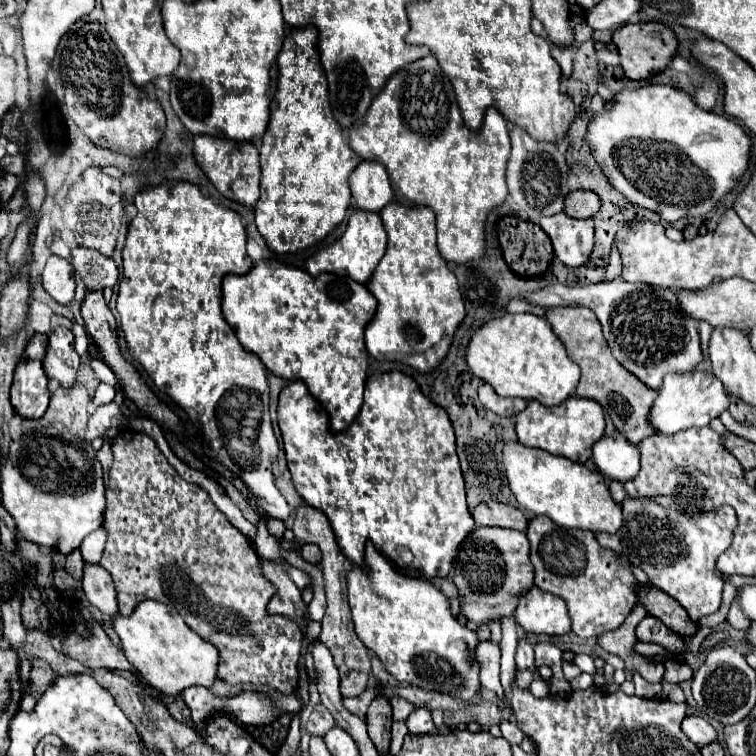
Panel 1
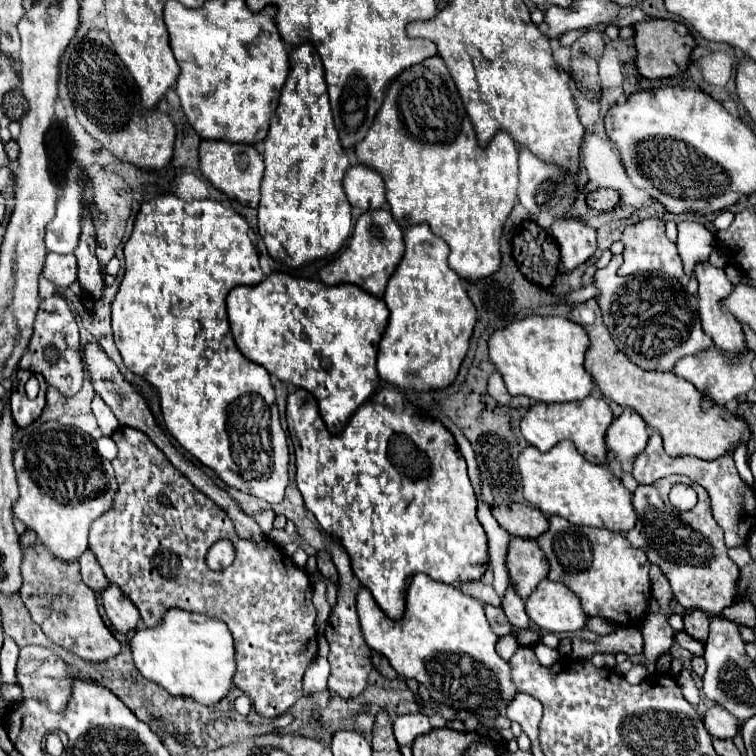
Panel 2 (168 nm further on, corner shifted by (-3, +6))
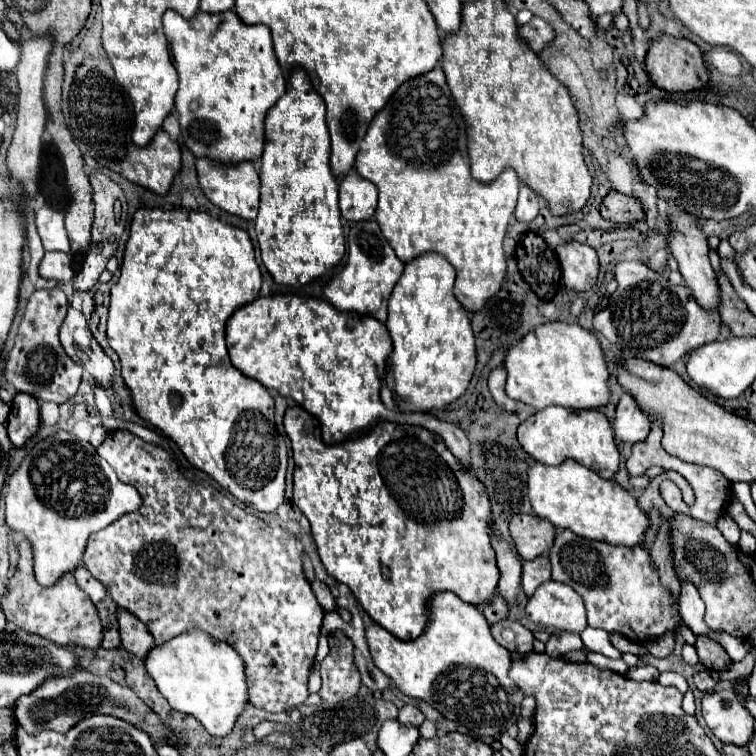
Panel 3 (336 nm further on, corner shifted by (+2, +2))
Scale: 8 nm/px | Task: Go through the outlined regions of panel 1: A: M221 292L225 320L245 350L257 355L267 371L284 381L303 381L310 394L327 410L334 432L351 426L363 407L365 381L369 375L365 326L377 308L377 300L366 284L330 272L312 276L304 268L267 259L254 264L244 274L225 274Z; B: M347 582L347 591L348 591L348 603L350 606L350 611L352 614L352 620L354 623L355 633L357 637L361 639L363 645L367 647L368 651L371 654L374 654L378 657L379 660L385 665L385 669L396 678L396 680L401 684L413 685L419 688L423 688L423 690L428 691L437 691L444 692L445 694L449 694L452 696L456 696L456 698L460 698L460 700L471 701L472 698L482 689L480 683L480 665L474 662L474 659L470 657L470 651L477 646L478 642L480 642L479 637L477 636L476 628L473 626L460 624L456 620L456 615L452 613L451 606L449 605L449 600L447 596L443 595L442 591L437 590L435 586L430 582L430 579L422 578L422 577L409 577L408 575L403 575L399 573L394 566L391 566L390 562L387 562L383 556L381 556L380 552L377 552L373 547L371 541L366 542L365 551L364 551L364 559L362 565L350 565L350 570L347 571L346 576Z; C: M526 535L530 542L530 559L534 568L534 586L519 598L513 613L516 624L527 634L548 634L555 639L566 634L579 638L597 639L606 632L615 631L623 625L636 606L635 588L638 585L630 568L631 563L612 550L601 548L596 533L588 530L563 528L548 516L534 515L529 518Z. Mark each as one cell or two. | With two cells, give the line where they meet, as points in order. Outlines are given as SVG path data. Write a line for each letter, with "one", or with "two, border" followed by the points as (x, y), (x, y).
A: one
B: one
C: two, border (534, 585), (554, 593), (564, 602), (570, 620), (571, 634)

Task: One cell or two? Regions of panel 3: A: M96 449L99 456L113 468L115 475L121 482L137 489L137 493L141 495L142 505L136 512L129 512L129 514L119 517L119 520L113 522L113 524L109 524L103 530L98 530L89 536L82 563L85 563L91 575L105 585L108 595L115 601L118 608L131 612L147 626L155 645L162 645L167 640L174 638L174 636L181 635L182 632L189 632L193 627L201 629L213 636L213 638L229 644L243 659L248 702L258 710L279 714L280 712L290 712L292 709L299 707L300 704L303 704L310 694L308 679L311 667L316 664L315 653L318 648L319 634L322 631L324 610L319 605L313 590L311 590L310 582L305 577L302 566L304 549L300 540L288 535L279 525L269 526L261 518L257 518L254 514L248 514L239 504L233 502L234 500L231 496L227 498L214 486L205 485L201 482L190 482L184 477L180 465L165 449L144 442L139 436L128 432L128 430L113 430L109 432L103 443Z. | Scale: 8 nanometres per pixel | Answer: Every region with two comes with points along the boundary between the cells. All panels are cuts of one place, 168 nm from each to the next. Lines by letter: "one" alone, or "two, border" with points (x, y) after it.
A: one

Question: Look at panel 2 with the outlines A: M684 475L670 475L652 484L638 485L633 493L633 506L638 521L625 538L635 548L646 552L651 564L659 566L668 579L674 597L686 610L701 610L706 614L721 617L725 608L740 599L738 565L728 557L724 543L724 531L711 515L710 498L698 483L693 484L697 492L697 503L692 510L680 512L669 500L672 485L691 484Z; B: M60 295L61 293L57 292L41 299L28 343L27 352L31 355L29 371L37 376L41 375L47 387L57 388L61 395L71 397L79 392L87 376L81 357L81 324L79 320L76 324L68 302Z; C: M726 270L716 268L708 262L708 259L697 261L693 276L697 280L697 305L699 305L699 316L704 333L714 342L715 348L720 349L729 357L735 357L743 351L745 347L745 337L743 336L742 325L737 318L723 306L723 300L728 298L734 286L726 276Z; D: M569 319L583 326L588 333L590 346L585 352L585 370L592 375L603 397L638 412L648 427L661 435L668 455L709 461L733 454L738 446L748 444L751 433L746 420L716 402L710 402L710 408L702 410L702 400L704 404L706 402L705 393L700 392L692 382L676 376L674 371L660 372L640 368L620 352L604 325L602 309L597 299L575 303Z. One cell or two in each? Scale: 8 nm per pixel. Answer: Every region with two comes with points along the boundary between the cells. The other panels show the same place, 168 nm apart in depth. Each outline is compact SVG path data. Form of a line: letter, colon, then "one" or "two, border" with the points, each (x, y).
A: one
B: one
C: one
D: one

